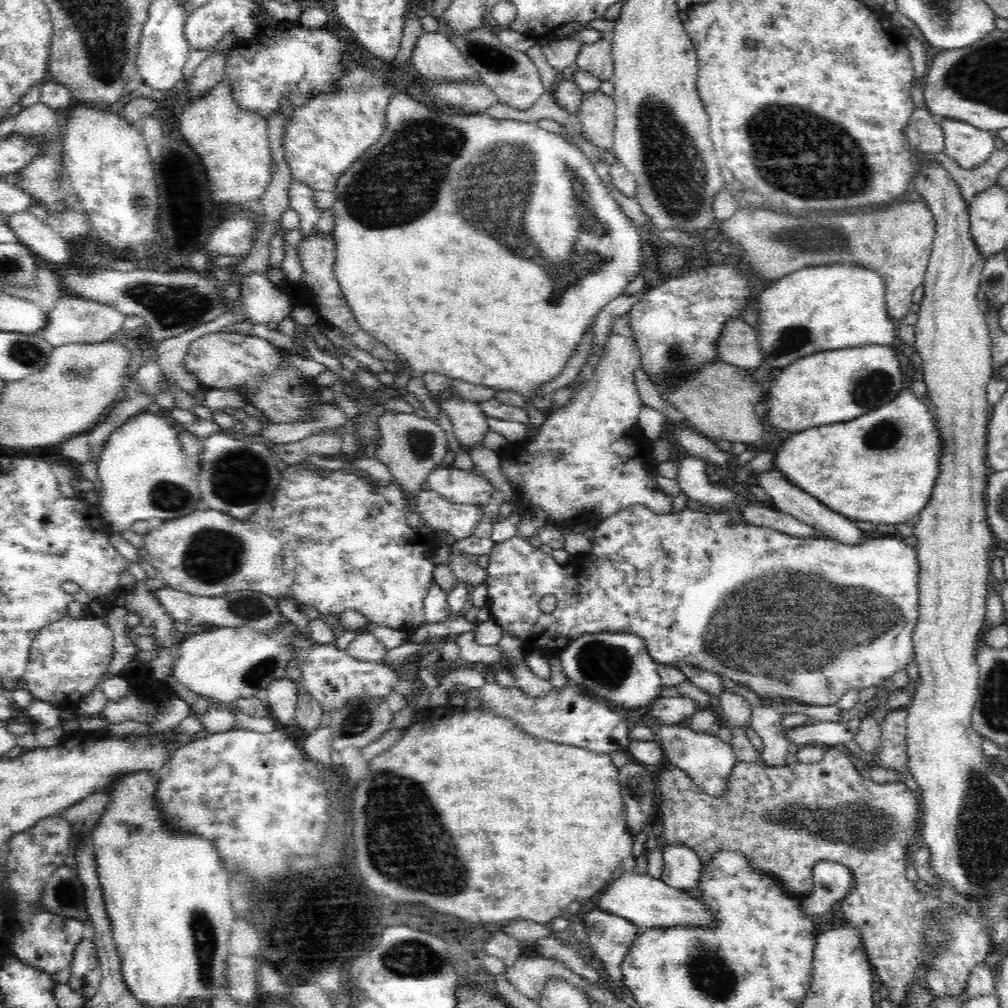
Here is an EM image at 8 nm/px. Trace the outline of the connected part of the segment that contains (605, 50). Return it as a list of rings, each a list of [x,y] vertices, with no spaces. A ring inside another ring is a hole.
[[[600,39],[594,43],[582,45],[575,62],[579,69],[590,72],[600,81],[610,81],[615,70],[611,40]]]

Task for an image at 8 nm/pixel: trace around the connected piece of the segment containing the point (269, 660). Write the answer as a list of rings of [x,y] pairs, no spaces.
[[[290,622],[268,635],[262,635],[248,626],[238,629],[221,627],[201,634],[189,633],[175,652],[171,676],[202,698],[230,707],[234,700],[252,698],[277,678],[287,676],[288,662],[295,658],[291,640],[298,631]]]

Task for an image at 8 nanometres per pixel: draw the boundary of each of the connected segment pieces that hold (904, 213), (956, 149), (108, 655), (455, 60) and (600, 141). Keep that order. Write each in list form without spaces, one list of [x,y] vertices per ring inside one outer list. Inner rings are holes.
[[[920,198],[918,201],[914,201],[913,203],[903,199],[899,201],[894,201],[890,203],[890,206],[884,205],[884,208],[877,211],[871,211],[866,214],[850,214],[850,216],[830,216],[830,212],[810,212],[810,216],[804,216],[804,218],[794,218],[794,216],[786,216],[786,214],[780,214],[780,212],[784,212],[782,210],[776,210],[775,208],[770,208],[769,206],[765,207],[754,207],[742,204],[736,212],[732,214],[728,220],[722,220],[721,232],[723,234],[719,235],[720,239],[726,239],[728,243],[732,245],[732,248],[738,247],[741,251],[745,259],[748,261],[750,266],[752,266],[752,272],[760,280],[768,281],[768,282],[776,282],[778,278],[782,278],[791,272],[800,270],[800,268],[806,268],[816,265],[826,265],[826,264],[854,264],[854,265],[864,265],[864,267],[870,267],[872,269],[876,269],[882,277],[884,277],[884,281],[886,284],[886,310],[888,311],[888,317],[890,319],[897,318],[902,319],[906,314],[908,314],[910,310],[910,306],[912,306],[912,294],[916,288],[920,285],[923,285],[925,282],[925,274],[926,270],[928,270],[928,263],[931,257],[931,252],[933,249],[933,242],[935,239],[935,228],[936,223],[933,219],[933,214],[930,212],[928,205],[925,203],[923,198]]]
[[[942,118],[942,131],[945,137],[944,154],[966,170],[982,166],[996,151],[994,136],[989,131],[962,120]]]
[[[64,617],[42,628],[30,644],[22,686],[31,692],[34,699],[52,703],[60,710],[71,710],[76,709],[78,702],[88,696],[108,672],[114,658],[114,634],[103,617]]]
[[[422,32],[411,56],[414,68],[431,82],[484,82],[446,35]]]
[[[601,91],[583,93],[580,112],[576,115],[583,126],[584,138],[594,146],[611,151],[616,128],[613,95]]]

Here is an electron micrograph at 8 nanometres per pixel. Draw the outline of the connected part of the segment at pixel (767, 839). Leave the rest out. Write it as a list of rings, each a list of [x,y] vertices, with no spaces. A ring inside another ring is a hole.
[[[836,747],[825,748],[824,756],[821,762],[815,764],[803,764],[798,762],[796,764],[788,764],[786,767],[776,769],[766,764],[756,765],[748,764],[739,761],[730,774],[730,780],[728,780],[728,790],[722,798],[714,798],[705,792],[702,792],[697,788],[694,781],[684,771],[680,771],[678,768],[675,770],[666,770],[662,772],[657,779],[659,782],[660,792],[662,795],[662,812],[663,812],[663,824],[665,830],[663,832],[663,838],[667,846],[677,844],[678,846],[687,846],[691,848],[701,860],[701,864],[706,866],[714,854],[718,852],[739,852],[743,854],[748,860],[751,866],[763,874],[767,874],[772,878],[775,878],[777,882],[782,882],[779,885],[783,888],[783,892],[788,896],[807,897],[813,888],[813,868],[822,860],[842,863],[848,865],[848,868],[852,869],[852,875],[857,880],[857,885],[852,888],[852,891],[842,900],[841,910],[844,913],[845,921],[853,924],[860,933],[864,950],[868,955],[871,965],[876,968],[876,974],[880,977],[882,984],[888,987],[890,992],[889,999],[892,1001],[892,1005],[897,1007],[899,1004],[904,1004],[910,996],[910,986],[916,982],[918,978],[918,972],[920,969],[925,970],[925,984],[927,984],[927,990],[931,992],[933,996],[942,998],[944,996],[958,996],[962,994],[962,990],[965,990],[968,982],[968,976],[973,972],[973,969],[980,964],[984,964],[988,949],[990,948],[990,937],[988,937],[988,931],[984,925],[982,925],[978,918],[970,916],[965,909],[959,905],[958,901],[944,902],[939,898],[929,898],[926,893],[922,893],[916,889],[916,885],[912,883],[906,877],[906,852],[909,852],[910,847],[908,844],[914,840],[914,836],[919,834],[919,818],[921,817],[920,799],[910,788],[906,787],[904,783],[883,783],[879,784],[866,774],[860,772],[857,763],[851,758],[843,754]],[[928,919],[934,919],[942,933],[944,933],[944,940],[940,944],[938,950],[933,950],[927,942],[925,942],[925,924]]]

